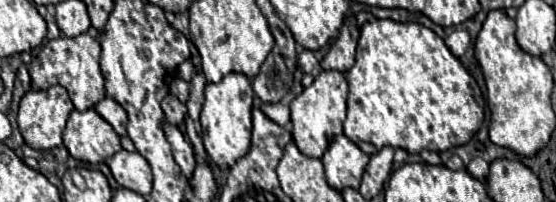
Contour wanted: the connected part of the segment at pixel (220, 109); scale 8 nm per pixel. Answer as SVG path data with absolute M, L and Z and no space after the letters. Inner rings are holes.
M231 72L217 84L205 86L205 102L201 110L201 126L205 128L203 144L213 164L219 168L231 168L245 152L249 152L251 144L251 106L253 106L253 90L251 80L245 74Z

